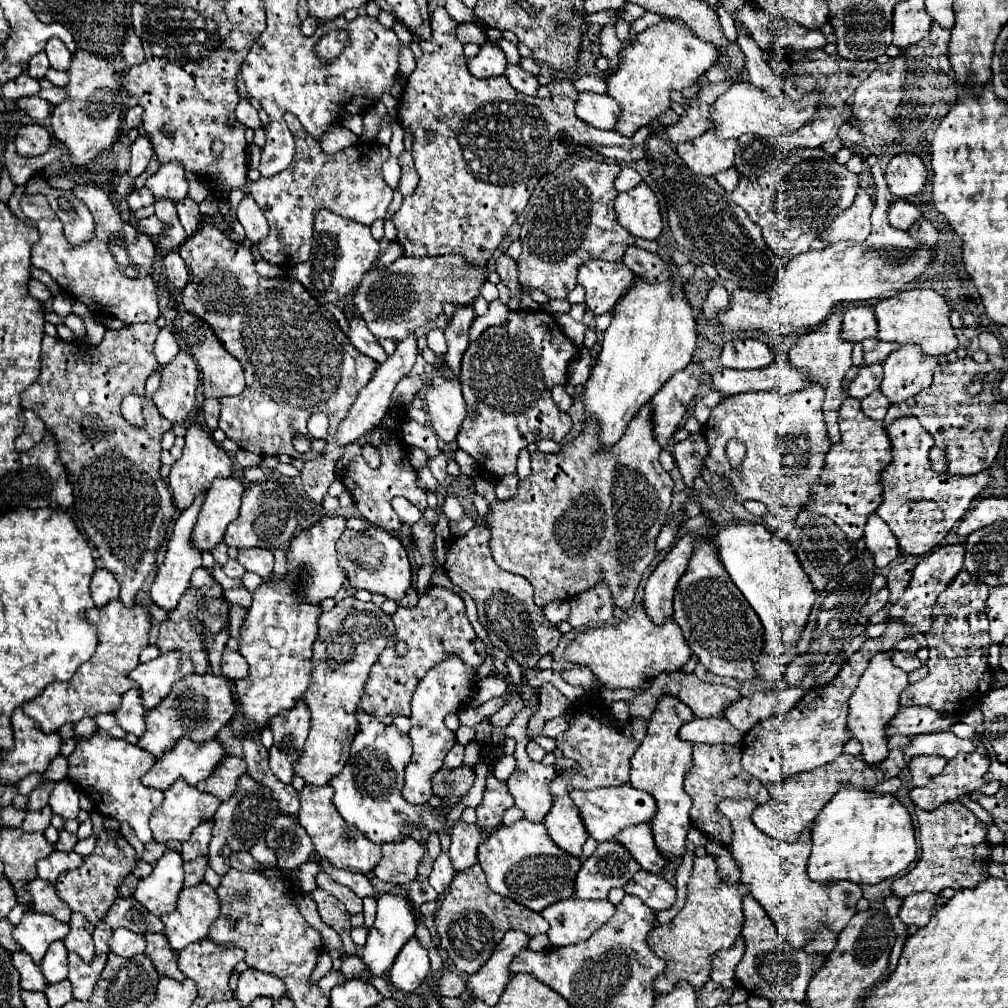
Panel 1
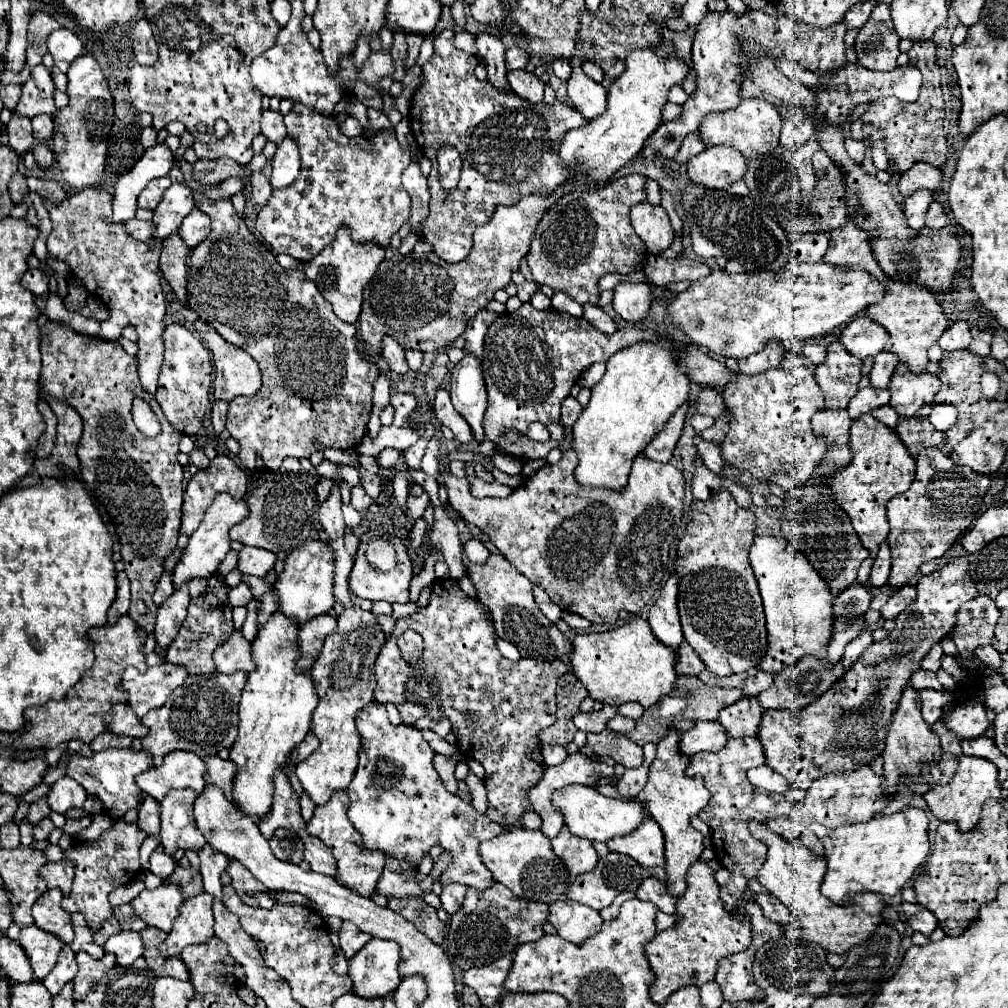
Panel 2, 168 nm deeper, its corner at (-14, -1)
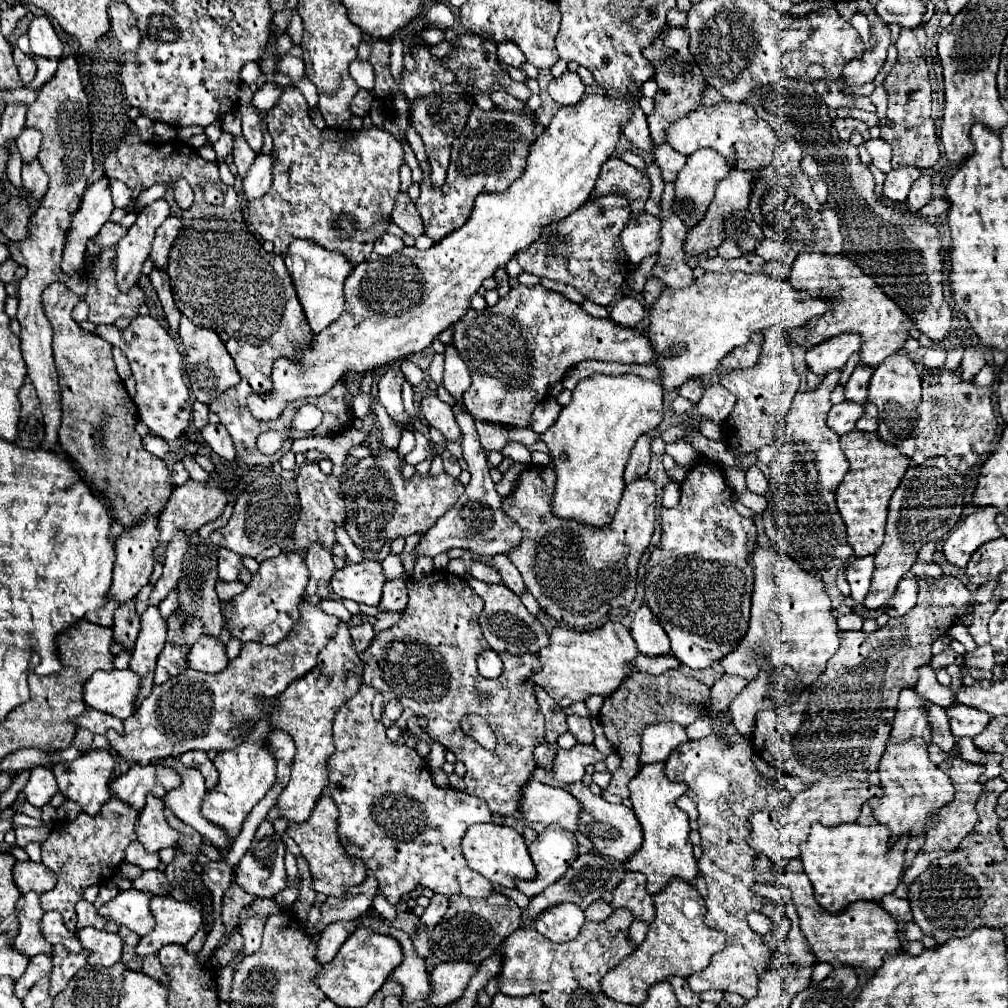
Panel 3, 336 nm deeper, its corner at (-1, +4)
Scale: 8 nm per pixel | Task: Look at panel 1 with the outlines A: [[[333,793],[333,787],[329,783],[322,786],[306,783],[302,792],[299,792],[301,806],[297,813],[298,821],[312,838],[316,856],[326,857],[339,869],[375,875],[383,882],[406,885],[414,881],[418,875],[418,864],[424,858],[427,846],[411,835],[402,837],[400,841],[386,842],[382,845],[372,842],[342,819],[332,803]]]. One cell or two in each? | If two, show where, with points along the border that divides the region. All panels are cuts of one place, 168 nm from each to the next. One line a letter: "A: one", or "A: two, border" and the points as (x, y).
A: two, border (381, 845), (381, 855), (373, 867), (372, 874)

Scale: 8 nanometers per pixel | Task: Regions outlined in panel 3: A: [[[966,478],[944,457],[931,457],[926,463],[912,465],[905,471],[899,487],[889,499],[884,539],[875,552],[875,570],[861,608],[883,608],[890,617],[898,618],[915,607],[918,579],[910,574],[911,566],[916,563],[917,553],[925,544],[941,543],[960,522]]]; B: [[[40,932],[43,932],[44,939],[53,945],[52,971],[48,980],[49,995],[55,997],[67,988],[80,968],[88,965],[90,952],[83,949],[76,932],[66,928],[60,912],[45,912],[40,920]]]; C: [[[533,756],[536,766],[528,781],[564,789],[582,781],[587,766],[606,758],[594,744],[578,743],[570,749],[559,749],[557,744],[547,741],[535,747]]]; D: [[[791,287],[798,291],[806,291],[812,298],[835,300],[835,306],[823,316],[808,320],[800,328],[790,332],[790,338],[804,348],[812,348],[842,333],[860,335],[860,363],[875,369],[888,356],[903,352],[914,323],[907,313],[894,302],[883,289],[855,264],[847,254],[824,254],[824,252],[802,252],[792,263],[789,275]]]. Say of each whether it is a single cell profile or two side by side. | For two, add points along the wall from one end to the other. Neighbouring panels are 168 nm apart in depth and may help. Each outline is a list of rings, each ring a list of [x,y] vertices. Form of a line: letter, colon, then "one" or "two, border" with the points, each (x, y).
A: two, border (909, 574), (906, 574), (898, 582), (893, 595), (882, 607)
B: two, border (53, 945), (61, 943), (71, 952), (83, 950)
C: two, border (558, 748), (547, 768), (541, 764), (536, 765)
D: one

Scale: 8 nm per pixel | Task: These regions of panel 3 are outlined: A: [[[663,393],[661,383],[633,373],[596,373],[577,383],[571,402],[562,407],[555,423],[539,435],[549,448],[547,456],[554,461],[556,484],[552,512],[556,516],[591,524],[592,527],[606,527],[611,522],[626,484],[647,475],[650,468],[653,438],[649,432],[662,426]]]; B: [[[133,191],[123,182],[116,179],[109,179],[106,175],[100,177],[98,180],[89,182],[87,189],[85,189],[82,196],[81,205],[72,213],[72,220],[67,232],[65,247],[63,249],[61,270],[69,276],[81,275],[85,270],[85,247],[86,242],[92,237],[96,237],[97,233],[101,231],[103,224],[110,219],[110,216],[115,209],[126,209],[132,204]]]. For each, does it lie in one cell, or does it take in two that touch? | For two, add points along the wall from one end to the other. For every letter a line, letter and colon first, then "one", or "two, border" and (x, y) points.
A: two, border (648, 434), (643, 433), (631, 449), (624, 466), (623, 480), (625, 485)
B: two, border (110, 179), (108, 186), (111, 201), (115, 206)

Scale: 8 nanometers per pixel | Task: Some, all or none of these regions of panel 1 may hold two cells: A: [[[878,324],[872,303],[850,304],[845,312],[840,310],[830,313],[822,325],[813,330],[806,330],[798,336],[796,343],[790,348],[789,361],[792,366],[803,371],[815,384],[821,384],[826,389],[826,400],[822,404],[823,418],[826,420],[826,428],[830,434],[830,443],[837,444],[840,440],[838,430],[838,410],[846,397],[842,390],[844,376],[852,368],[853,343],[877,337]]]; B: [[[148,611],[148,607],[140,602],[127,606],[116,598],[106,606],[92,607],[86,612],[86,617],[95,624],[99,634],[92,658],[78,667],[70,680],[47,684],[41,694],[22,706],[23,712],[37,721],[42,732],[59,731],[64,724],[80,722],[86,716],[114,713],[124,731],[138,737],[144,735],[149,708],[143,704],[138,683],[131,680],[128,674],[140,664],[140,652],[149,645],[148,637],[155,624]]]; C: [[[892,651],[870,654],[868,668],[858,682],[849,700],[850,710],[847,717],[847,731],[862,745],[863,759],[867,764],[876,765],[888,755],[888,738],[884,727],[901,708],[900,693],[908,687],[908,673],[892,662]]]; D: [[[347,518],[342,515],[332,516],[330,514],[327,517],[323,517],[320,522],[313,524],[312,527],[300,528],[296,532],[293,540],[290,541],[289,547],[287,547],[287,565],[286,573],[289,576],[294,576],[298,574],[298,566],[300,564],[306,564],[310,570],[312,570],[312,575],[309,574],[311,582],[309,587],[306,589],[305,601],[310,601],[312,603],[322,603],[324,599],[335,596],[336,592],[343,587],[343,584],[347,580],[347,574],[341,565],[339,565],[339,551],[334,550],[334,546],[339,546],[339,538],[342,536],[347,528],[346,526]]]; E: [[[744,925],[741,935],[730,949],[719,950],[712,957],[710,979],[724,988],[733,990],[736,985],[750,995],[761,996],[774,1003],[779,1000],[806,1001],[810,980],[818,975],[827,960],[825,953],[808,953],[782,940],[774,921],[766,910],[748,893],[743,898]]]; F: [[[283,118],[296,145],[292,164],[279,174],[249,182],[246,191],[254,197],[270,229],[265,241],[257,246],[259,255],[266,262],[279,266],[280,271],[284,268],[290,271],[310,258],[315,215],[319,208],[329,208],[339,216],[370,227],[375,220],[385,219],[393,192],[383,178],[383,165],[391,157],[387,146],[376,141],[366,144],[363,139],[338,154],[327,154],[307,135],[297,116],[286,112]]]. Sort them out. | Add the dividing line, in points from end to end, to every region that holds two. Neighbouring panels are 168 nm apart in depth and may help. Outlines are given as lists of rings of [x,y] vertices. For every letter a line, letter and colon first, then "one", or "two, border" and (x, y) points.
A: two, border (844, 313), (841, 335), (852, 343)
B: two, border (138, 690), (134, 688), (128, 689), (121, 696), (121, 701), (114, 712)
C: one
D: one
E: two, border (740, 935), (743, 943), (743, 953), (734, 969), (734, 980), (737, 984)
F: one

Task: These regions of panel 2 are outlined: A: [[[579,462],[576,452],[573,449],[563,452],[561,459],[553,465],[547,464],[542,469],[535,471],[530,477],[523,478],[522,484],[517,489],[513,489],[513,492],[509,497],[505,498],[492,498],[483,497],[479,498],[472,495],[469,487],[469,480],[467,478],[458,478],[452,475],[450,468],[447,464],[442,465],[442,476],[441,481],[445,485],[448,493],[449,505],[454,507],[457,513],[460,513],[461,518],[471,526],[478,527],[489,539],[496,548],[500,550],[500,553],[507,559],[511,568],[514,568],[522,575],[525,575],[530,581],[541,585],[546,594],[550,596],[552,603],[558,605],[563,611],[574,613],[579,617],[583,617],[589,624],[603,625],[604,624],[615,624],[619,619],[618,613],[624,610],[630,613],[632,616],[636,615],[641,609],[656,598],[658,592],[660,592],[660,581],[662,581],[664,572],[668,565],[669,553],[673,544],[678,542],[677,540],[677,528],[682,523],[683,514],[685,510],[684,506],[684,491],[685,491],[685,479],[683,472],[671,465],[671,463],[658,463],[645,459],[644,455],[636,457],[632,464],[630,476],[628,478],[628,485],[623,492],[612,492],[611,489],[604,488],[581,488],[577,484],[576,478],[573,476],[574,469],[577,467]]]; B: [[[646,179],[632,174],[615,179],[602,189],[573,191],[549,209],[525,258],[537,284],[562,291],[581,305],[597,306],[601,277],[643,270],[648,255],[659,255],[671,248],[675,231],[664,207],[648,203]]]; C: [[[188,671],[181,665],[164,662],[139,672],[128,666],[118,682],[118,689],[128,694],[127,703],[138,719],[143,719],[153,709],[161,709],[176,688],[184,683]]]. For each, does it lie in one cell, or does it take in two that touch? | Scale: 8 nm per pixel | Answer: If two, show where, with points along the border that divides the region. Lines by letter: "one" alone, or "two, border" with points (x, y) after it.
A: one
B: two, border (646, 200), (630, 210), (629, 219), (633, 231), (648, 254)
C: one

